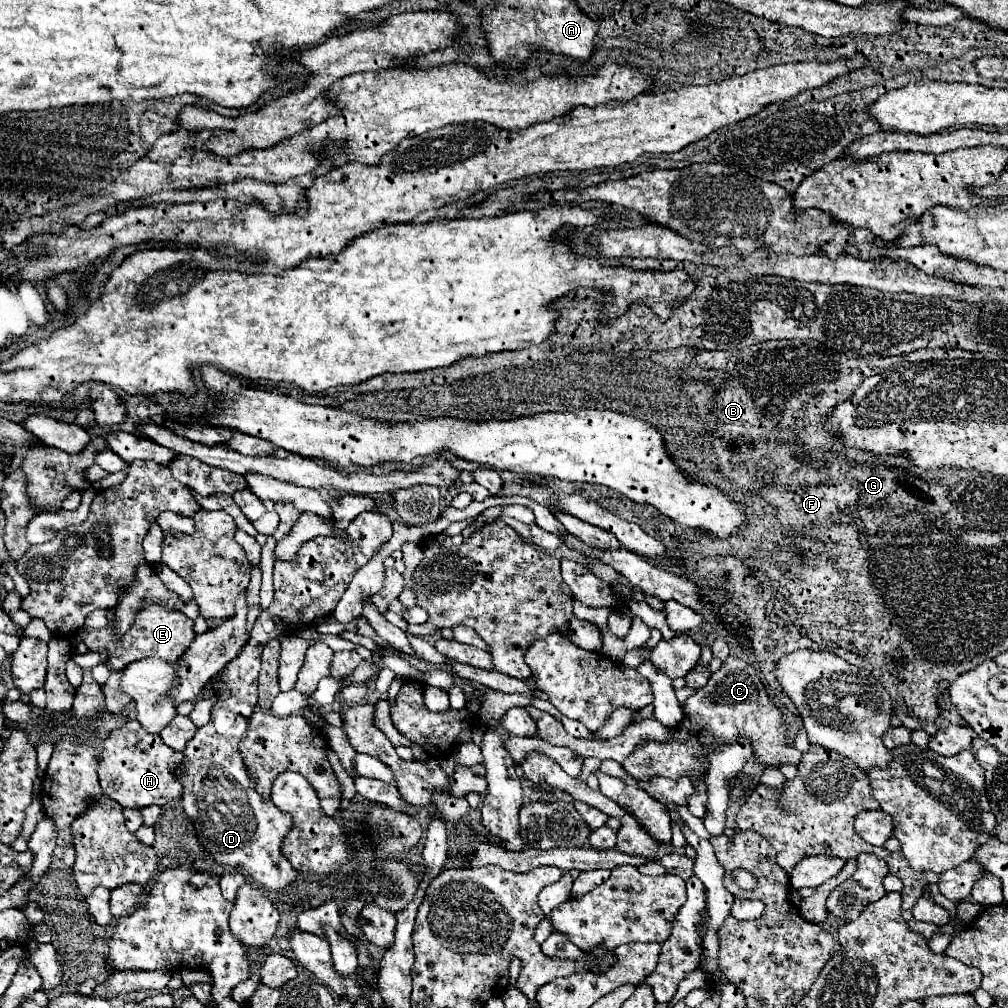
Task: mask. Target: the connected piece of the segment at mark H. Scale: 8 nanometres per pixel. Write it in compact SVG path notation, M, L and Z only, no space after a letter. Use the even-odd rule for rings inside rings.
M128 721L120 729L114 729L102 743L102 751L98 757L98 777L102 793L118 805L130 809L140 809L148 805L168 805L182 793L180 779L176 777L176 769L180 769L182 759L182 753L164 745L160 735L144 733L138 721ZM126 759L134 759L128 771Z

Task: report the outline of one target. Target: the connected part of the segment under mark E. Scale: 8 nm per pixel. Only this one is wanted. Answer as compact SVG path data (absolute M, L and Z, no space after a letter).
M144 605L138 615L136 615L136 623L130 627L130 631L118 641L114 631L112 631L112 617L114 617L114 609L108 611L108 625L104 629L78 629L76 631L76 637L78 641L86 643L86 647L90 651L100 651L100 649L106 649L108 651L108 669L112 671L118 671L118 669L124 669L124 665L132 663L132 661L138 661L138 659L144 659L144 657L160 657L160 659L166 659L166 661L174 661L176 657L180 657L188 645L194 641L196 633L194 633L194 621L186 615L182 615L180 611L170 611L170 609L164 609L160 605Z

